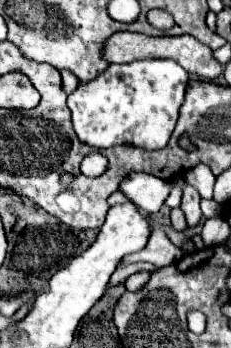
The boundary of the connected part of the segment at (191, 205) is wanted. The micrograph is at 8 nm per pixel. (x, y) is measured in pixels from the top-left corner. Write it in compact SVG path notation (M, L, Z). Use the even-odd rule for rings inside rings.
M186 183L184 185L184 193L182 193L182 211L184 211L184 215L186 215L186 221L188 221L188 225L192 227L192 225L196 225L198 221L200 221L200 217L202 217L202 211L200 211L200 193L190 185L190 183Z

